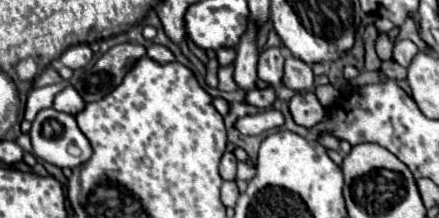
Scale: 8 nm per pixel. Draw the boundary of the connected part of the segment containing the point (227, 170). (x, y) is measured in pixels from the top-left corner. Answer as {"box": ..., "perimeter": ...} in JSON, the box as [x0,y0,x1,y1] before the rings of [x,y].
{"box":[220,152,236,180],"perimeter":[[[224,152],[222,160],[220,160],[220,176],[224,180],[232,180],[236,176],[236,156],[232,152]]]}

